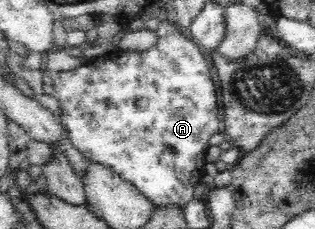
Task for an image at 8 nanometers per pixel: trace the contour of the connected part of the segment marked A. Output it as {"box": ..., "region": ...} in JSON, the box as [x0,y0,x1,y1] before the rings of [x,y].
{"box":[43,21,220,210],"region":[[[161,21],[157,42],[145,50],[118,50],[71,71],[43,71],[44,95],[62,106],[61,123],[68,139],[90,162],[109,165],[129,181],[156,208],[184,210],[194,200],[196,185],[205,174],[212,135],[220,132],[216,87],[203,50],[186,38],[176,24]]]}

